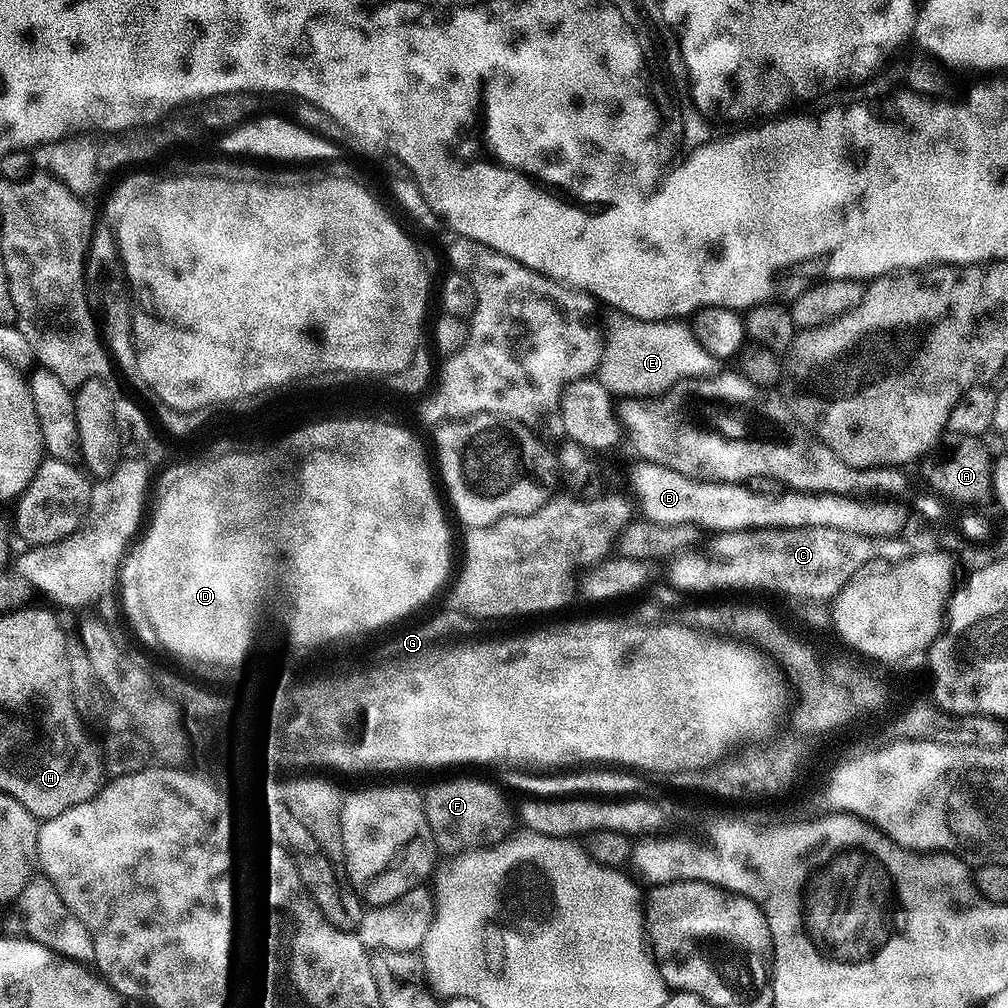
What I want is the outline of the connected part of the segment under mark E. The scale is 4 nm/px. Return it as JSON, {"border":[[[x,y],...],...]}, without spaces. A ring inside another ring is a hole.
{"border":[[[618,311],[611,315],[608,325],[602,328],[600,367],[594,376],[613,397],[657,396],[672,389],[679,380],[717,371],[718,361],[702,350],[687,323],[679,319],[643,320]]]}

